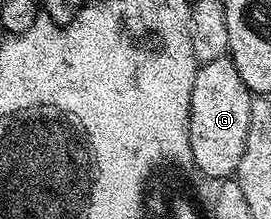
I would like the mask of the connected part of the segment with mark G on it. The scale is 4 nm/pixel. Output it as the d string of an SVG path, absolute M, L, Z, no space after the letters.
M229 55L198 66L196 83L192 83L190 100L190 146L194 169L201 176L211 179L230 179L237 174L240 159L244 155L244 143L248 139L248 115L252 111L251 96L250 89L244 83L244 79L240 79L240 71L236 71L236 63Z

